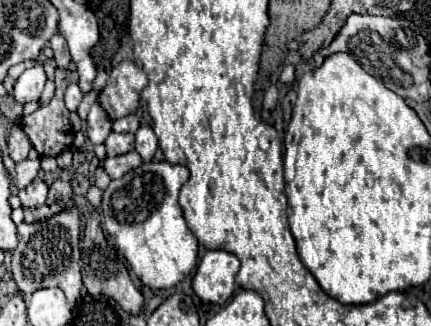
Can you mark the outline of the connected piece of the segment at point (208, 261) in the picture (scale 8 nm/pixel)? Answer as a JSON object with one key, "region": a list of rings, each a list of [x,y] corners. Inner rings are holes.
{"region":[[[208,250],[204,254],[204,258],[200,260],[198,268],[196,268],[196,274],[192,278],[192,288],[196,292],[196,296],[204,302],[210,302],[210,304],[226,304],[230,300],[230,296],[234,294],[234,288],[236,288],[236,274],[240,270],[240,260],[226,252],[226,250]]]}

